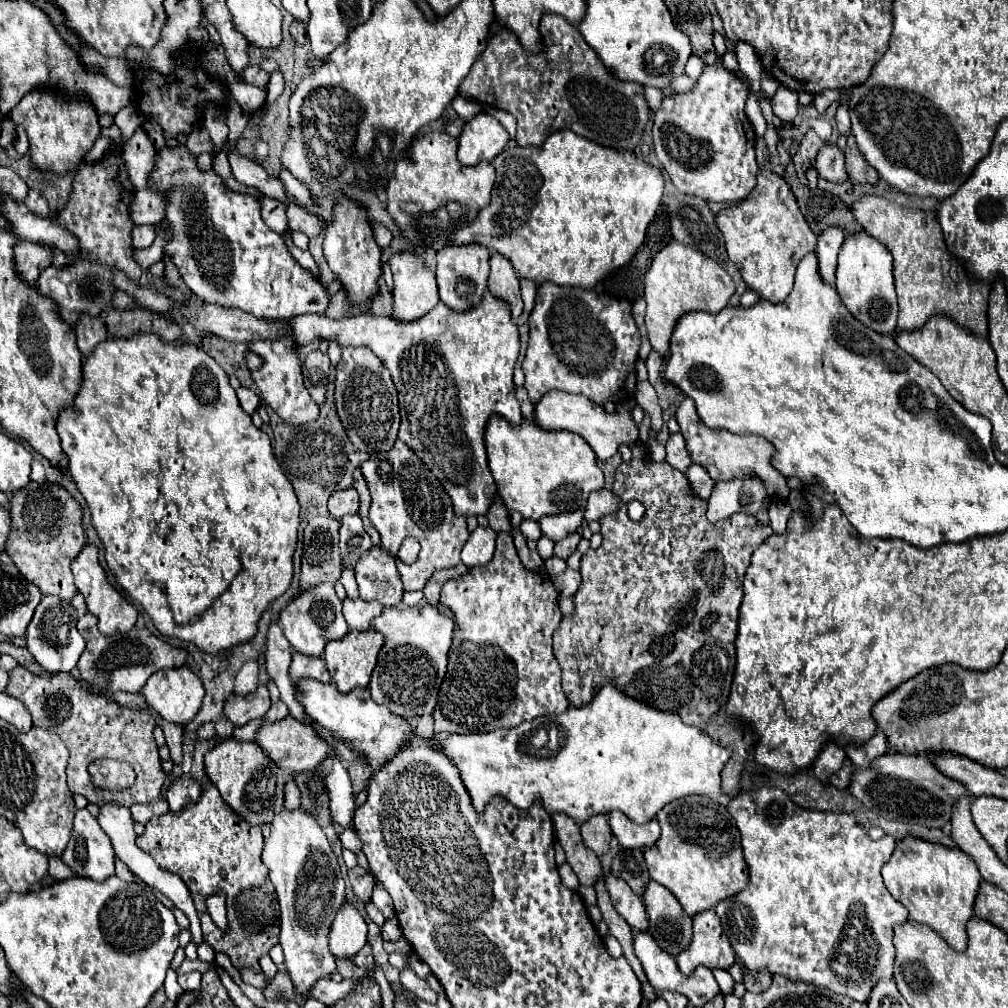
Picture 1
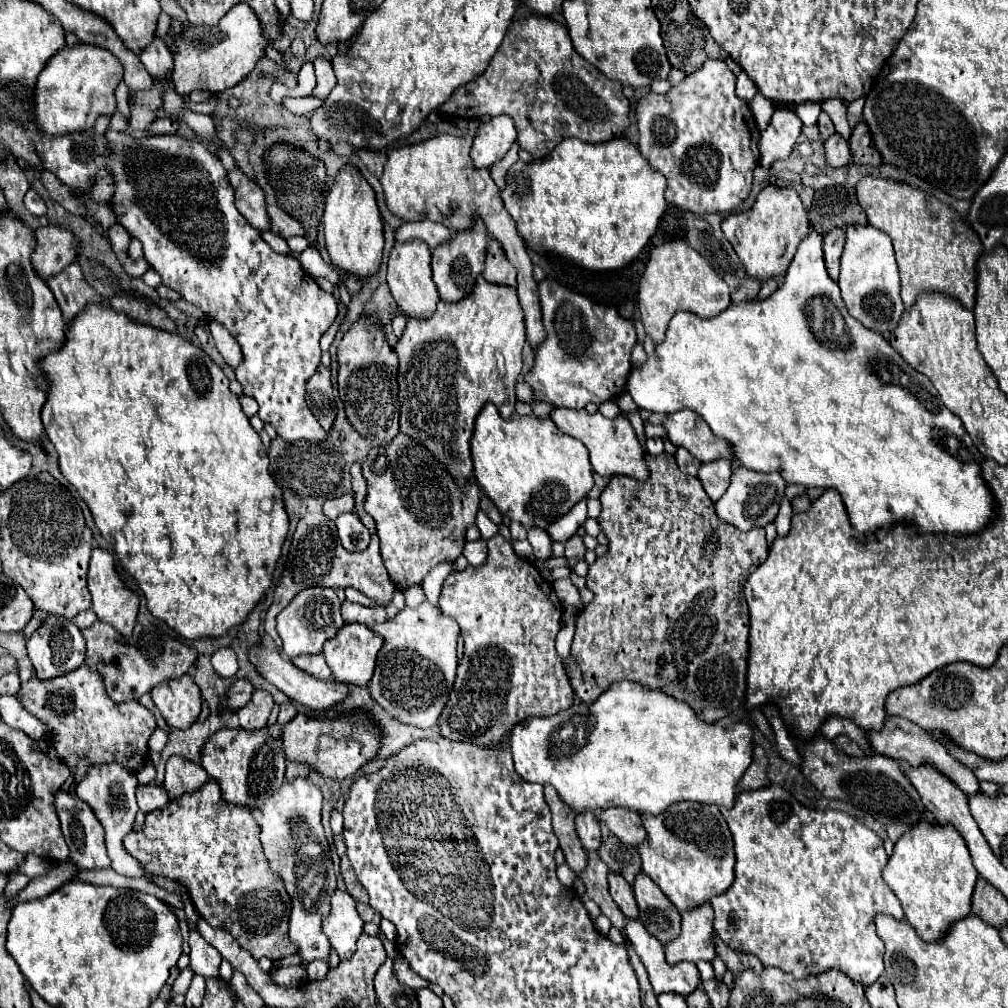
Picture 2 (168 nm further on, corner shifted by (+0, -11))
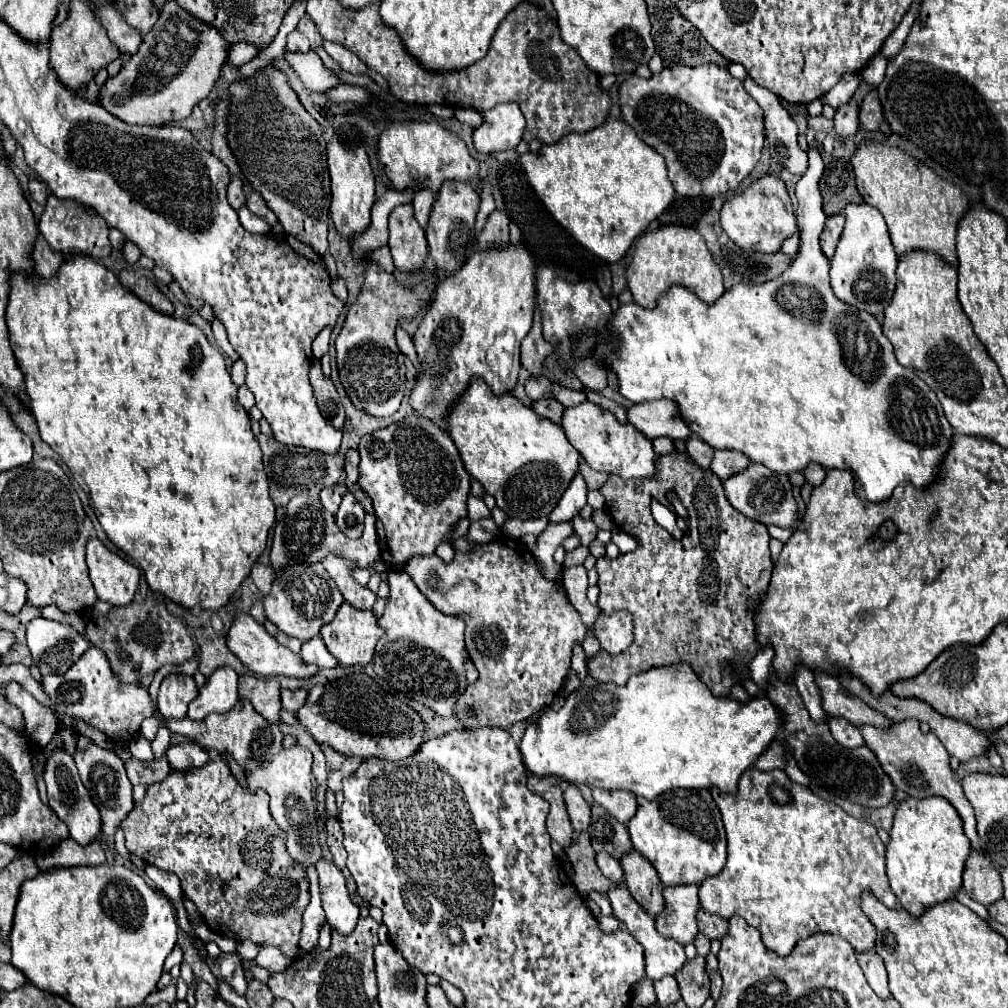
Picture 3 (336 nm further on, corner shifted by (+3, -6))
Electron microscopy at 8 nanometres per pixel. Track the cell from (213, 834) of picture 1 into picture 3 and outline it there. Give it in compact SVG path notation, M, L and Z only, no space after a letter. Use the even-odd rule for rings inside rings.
M215 758L211 762L207 762L203 768L197 768L197 770L189 770L189 772L169 772L169 776L159 782L159 784L153 784L147 788L147 794L143 798L141 804L135 804L133 808L133 814L129 814L129 818L125 818L125 824L121 824L123 832L125 832L125 846L127 850L141 858L145 864L151 864L151 866L157 866L157 868L163 868L163 870L169 870L169 872L175 872L181 880L181 888L183 888L183 894L195 902L197 910L201 912L203 920L207 922L207 926L211 930L227 930L225 934L227 936L233 936L237 940L251 940L259 946L275 946L279 948L285 956L293 958L299 950L299 936L301 936L301 916L303 916L303 910L307 908L309 904L309 880L303 872L303 868L299 864L295 864L291 860L291 856L287 854L285 850L285 834L281 834L281 830L277 828L277 824L273 822L271 814L269 814L269 798L265 792L257 792L257 794L251 794L249 790L243 790L237 780L233 778L233 774L229 772L229 766L225 762L225 758Z

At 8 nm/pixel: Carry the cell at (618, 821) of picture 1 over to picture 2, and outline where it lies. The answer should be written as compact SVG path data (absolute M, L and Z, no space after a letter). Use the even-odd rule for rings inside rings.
M612 807L612 809L604 809L600 819L610 829L610 833L614 833L622 843L636 847L638 843L644 841L646 831L640 823L640 813L624 811L622 807Z

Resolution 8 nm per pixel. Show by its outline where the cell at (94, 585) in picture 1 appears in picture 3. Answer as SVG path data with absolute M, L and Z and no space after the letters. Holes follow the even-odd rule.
M91 538L87 542L87 566L89 578L101 602L111 604L113 608L133 602L139 588L139 570L105 548L99 538Z

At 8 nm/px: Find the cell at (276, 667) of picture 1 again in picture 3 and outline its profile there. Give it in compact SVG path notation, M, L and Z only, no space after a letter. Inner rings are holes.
M219 668L207 678L199 696L189 704L189 716L195 720L211 712L227 712L237 704L237 674L233 668Z

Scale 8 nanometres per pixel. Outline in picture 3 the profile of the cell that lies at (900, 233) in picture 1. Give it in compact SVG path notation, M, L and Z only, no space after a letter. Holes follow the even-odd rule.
M861 144L851 158L851 164L857 176L859 194L865 204L883 214L899 258L911 250L925 250L943 258L947 264L957 264L957 226L969 210L969 200L957 186L889 144Z

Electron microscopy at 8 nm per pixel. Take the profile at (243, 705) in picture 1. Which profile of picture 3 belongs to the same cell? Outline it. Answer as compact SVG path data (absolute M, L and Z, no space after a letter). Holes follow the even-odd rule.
M241 676L239 678L239 700L251 702L255 712L261 714L267 722L279 722L281 700L279 700L279 682L277 680Z

